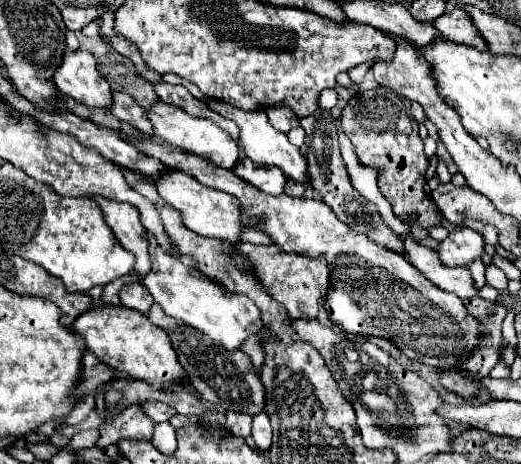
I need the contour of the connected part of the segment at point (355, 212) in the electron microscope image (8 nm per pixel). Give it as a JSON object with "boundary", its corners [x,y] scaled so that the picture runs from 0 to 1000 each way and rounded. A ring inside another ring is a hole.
{"boundary":[[[607,239],[587,256],[576,256],[576,269],[587,282],[587,343],[591,343],[591,377],[599,381],[599,403],[610,412],[618,433],[645,459],[653,476],[660,476],[668,489],[676,489],[687,502],[702,502],[714,519],[726,528],[775,545],[768,537],[768,511],[729,472],[726,450],[718,438],[706,438],[676,399],[664,377],[664,360],[653,338],[653,317],[649,317],[649,287],[645,287],[645,265],[641,265],[637,239]]]}

